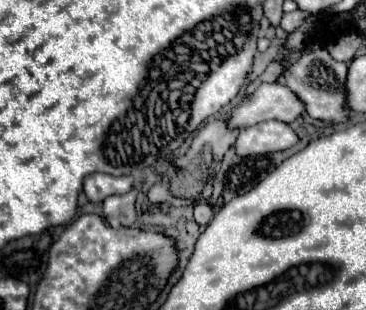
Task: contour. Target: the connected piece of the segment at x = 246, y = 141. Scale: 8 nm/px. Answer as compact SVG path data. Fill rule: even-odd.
M263 121L239 131L235 149L239 155L265 155L293 147L299 141L291 125L283 121Z

